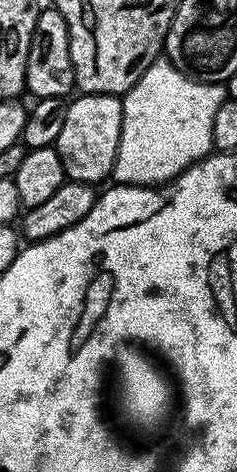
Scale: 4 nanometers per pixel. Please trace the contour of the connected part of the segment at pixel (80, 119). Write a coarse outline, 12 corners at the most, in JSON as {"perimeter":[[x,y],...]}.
{"perimeter":[[122,99],[67,102],[56,150],[67,180],[111,178]]}

